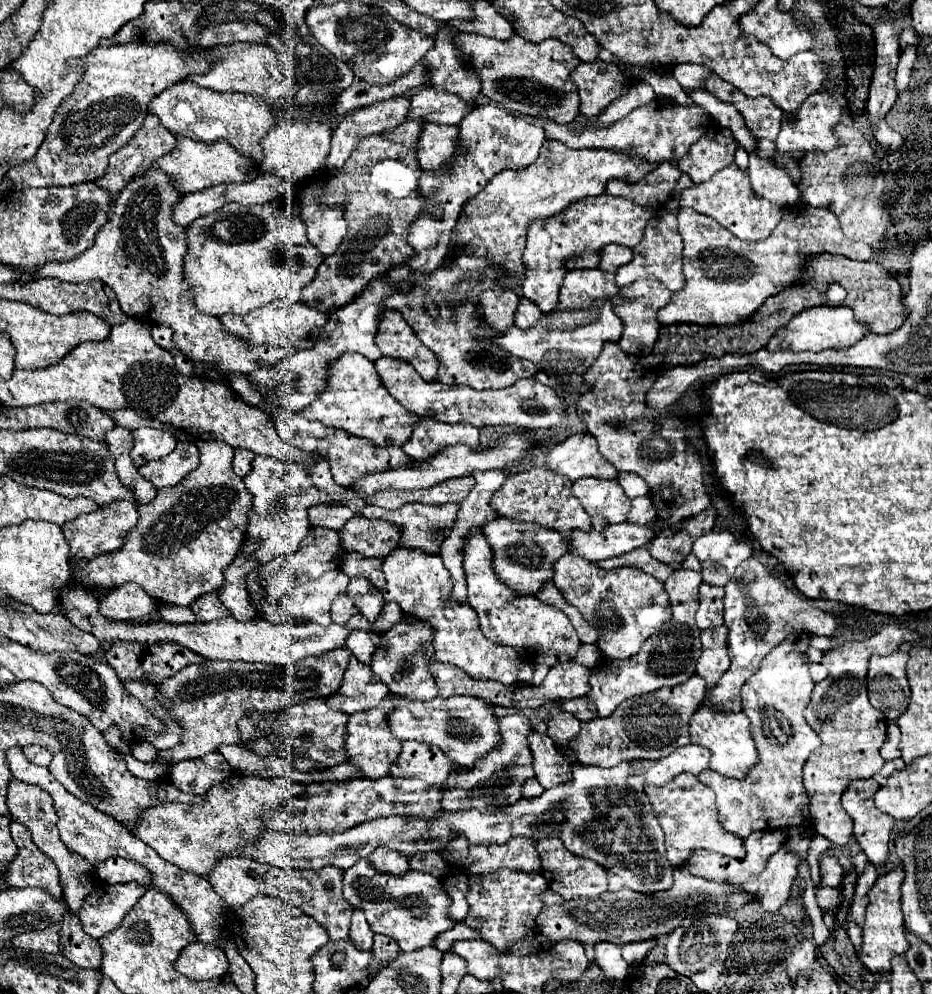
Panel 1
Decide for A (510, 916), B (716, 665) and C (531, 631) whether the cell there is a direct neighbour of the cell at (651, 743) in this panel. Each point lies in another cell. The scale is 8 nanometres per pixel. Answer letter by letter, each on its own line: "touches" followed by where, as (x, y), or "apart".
A: apart
B: touches (702, 679)
C: apart

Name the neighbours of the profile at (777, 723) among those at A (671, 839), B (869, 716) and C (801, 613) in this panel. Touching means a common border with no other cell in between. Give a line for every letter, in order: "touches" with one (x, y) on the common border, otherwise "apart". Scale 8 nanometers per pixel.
A: touches (717, 809)
B: touches (803, 767)
C: touches (763, 659)

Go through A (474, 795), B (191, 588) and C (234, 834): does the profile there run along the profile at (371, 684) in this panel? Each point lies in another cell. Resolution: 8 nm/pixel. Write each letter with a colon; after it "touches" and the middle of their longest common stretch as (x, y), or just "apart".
A: apart
B: apart
C: apart

